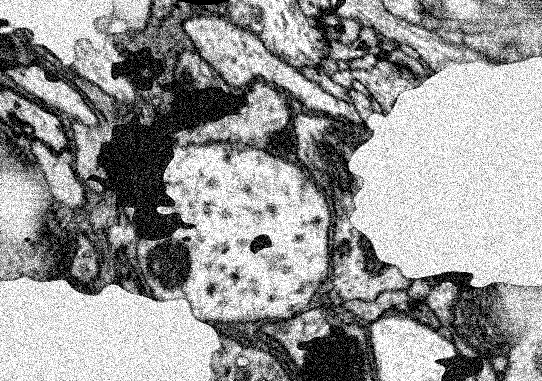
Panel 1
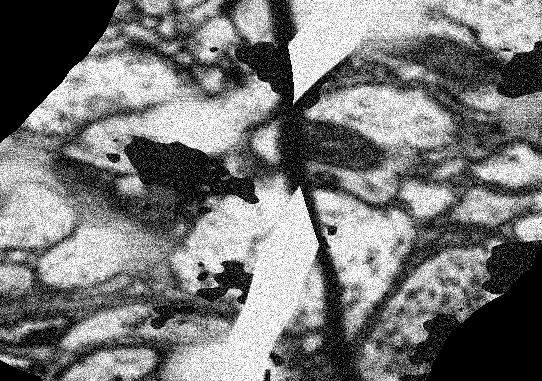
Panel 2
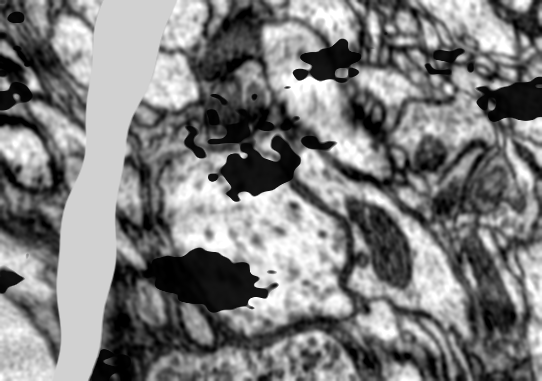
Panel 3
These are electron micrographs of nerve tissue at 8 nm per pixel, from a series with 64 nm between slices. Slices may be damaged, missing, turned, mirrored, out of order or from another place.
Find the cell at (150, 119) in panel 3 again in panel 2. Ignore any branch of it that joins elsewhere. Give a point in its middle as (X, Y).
(119, 283)

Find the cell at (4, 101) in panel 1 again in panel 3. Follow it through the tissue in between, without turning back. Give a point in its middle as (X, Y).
(26, 154)

